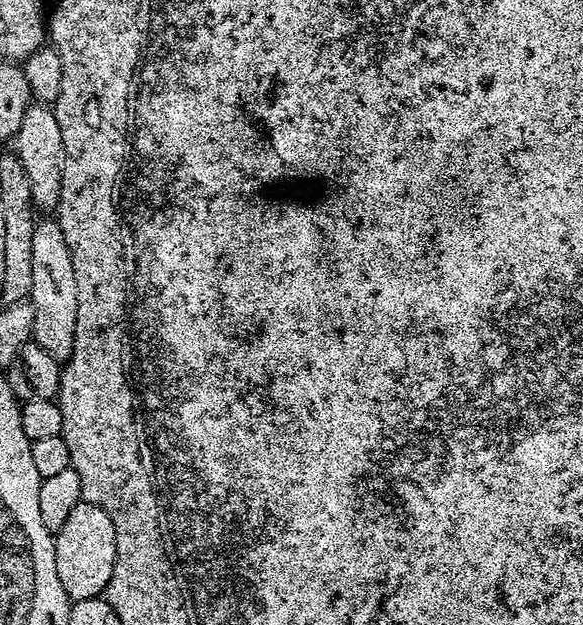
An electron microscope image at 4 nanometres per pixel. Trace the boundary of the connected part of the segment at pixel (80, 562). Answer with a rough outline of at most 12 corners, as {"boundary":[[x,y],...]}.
{"boundary":[[79,501],[54,535],[68,598],[98,598],[113,576],[115,529]]}

